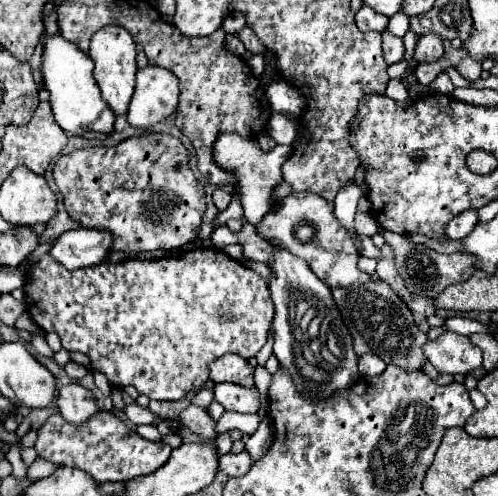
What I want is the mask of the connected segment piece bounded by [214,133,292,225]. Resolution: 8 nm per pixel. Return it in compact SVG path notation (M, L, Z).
M224 133L222 137L218 137L216 145L214 145L214 161L224 167L230 169L238 175L238 187L240 187L240 203L244 207L244 217L248 219L248 223L256 225L270 209L270 197L272 197L272 189L282 181L282 163L292 155L292 147L290 145L276 145L272 151L264 153L258 147L256 139L244 139L238 135L230 135Z

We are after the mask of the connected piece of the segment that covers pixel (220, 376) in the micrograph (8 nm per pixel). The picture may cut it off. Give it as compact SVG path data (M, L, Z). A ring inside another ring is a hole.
M222 355L210 365L210 379L214 383L232 381L244 387L254 387L254 367L238 355Z

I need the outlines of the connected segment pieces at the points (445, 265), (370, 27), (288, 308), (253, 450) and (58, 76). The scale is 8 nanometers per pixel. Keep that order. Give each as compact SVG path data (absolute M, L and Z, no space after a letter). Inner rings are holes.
M378 229L382 233L382 237L386 239L386 243L392 247L394 251L394 261L396 261L396 267L398 267L398 273L400 277L404 279L406 283L406 289L410 293L416 293L416 295L422 295L422 297L438 297L448 285L452 283L458 283L458 281L466 281L472 273L474 273L474 257L470 257L468 253L452 253L452 255L444 255L444 253L438 253L422 243L412 243L408 241L404 235L398 235L398 233L390 233L390 231L384 231L384 229Z
M362 5L362 9L356 13L356 25L360 31L384 31L390 17L382 17L382 13L374 13L374 9Z
M276 245L276 257L270 265L272 281L270 293L274 301L274 355L284 371L288 371L300 395L308 401L322 403L332 399L342 389L350 389L360 379L358 373L358 357L352 349L352 337L342 323L342 317L334 305L330 287L324 285L304 259L294 257L290 251ZM318 301L320 305L318 305ZM298 305L306 305L304 315L298 315ZM310 305L310 307L308 307ZM324 315L320 323L320 337L312 339L308 335L308 323L316 317ZM326 329L326 331L324 331Z
M264 417L258 431L246 443L246 451L252 455L252 461L260 459L268 451L270 443L272 443L272 421L270 417Z
M48 35L44 41L44 61L42 61L42 79L44 89L50 91L50 105L54 111L56 123L74 135L84 135L86 131L112 133L114 131L114 113L102 101L100 89L92 77L94 63L82 53L74 43L62 39L62 35Z

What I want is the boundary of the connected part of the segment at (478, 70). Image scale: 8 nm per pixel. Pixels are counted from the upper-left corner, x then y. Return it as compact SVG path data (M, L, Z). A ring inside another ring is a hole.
M468 57L468 59L464 59L464 61L460 61L460 63L456 65L456 71L458 71L462 77L470 79L470 81L478 81L480 75L482 75L482 65L480 65L480 61L474 61L472 57Z

